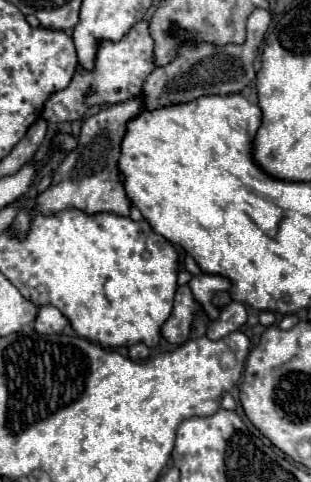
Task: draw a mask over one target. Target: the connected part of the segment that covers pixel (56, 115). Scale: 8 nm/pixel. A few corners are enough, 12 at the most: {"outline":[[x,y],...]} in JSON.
{"outline":[[149,21],[99,41],[43,109],[47,123],[141,97],[157,67]]}

